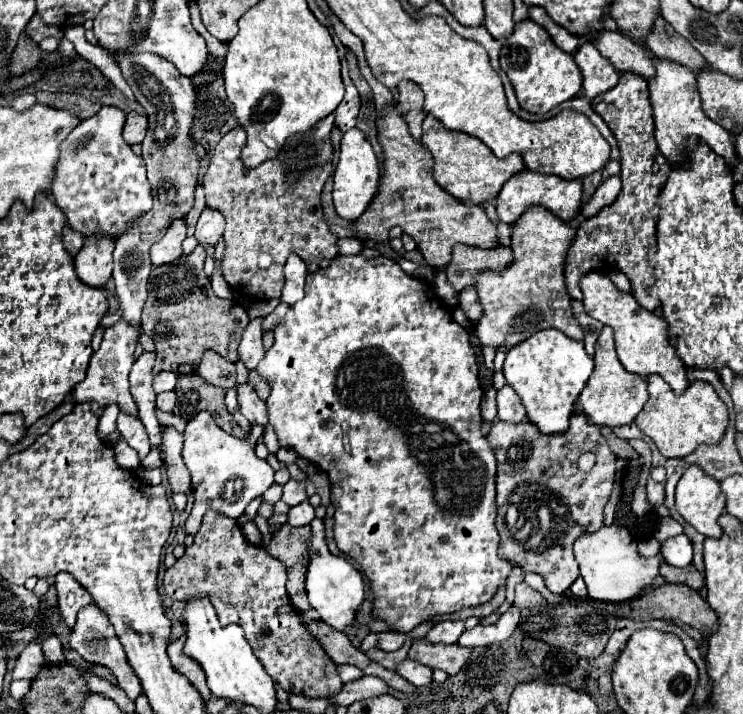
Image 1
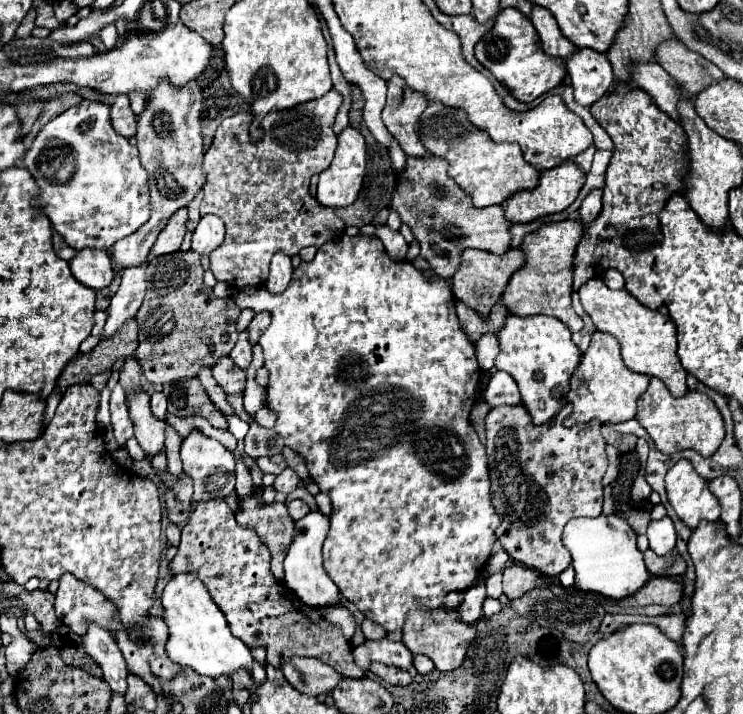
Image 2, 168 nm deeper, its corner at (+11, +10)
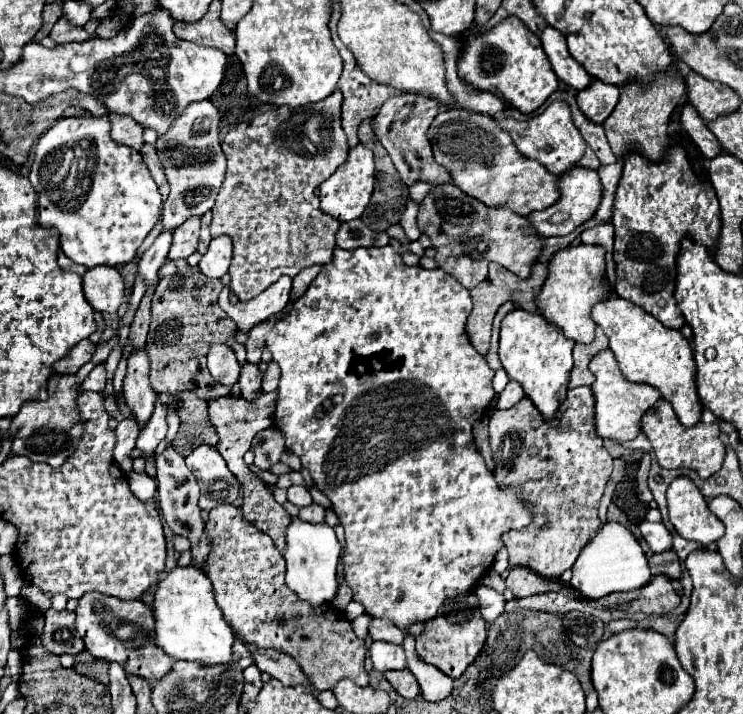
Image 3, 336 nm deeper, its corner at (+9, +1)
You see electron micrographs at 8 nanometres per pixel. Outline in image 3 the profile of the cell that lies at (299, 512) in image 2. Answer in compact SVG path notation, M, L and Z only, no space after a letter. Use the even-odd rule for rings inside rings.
M312 503L308 507L302 507L300 509L300 515L298 515L302 521L308 521L308 523L324 523L324 517L326 517L326 509Z

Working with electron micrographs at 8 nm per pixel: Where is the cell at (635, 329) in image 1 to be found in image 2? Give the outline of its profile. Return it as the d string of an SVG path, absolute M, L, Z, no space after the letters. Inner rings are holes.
M590 278L578 290L578 294L580 294L582 308L592 318L596 330L608 332L620 342L622 360L628 370L660 378L666 384L666 388L670 390L670 394L676 398L686 394L686 390L688 390L686 370L682 368L682 364L676 356L676 326L670 316L642 306L626 290L608 288L600 278Z

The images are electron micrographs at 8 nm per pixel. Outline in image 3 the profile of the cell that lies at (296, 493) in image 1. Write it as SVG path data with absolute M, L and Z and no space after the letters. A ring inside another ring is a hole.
M292 485L288 489L288 501L294 503L296 507L308 507L312 503L312 497L308 493L306 487L300 487L300 485Z

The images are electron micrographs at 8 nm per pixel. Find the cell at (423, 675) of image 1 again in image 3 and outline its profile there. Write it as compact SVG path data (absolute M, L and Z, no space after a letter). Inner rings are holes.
M374 641L370 647L370 659L376 671L390 671L390 669L404 669L406 657L402 645L394 645L388 641Z

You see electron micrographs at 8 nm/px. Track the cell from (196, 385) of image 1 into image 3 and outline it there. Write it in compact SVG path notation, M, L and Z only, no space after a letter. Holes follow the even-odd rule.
M192 391L174 393L168 399L168 405L180 415L180 429L172 441L172 447L180 451L180 445L186 453L196 449L198 445L216 445L218 435L216 429L208 421L208 403L204 403Z

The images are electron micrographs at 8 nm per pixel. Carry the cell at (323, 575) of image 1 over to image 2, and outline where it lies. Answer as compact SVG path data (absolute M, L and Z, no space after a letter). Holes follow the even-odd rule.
M310 512L302 520L296 522L296 534L288 548L286 560L284 560L284 572L286 572L286 586L308 606L322 608L322 606L336 606L340 604L340 588L332 582L328 572L322 566L322 544L328 534L328 516L322 512Z

